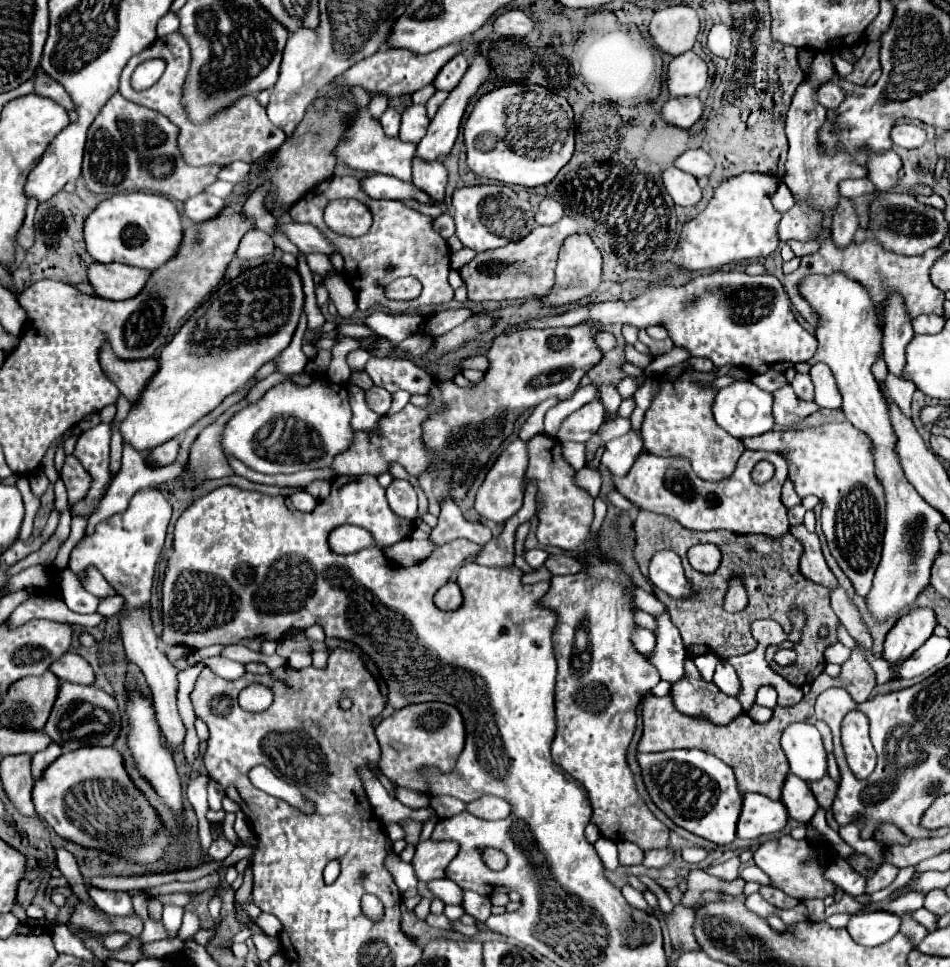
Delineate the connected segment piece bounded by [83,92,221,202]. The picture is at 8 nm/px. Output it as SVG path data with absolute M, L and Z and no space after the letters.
M119 92L109 98L89 128L83 156L83 180L91 192L151 192L175 202L203 192L217 180L221 166L189 166L177 146L179 128L163 114L125 100Z

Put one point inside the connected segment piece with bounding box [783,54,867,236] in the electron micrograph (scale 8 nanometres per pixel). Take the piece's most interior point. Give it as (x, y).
(807, 168)

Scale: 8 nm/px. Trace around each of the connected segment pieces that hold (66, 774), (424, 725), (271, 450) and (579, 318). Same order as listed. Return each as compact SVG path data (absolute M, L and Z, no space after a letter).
M85 746L61 754L33 788L35 812L65 840L115 854L133 864L153 864L171 842L171 832L163 826L157 810L147 802L125 770L123 756L115 748Z
M423 702L409 704L395 714L383 718L375 726L375 736L381 746L381 772L395 784L427 794L425 778L421 778L423 768L437 768L441 772L451 772L461 746L465 744L465 726L457 708L443 702Z
M317 374L313 376L313 382L309 386L299 386L291 380L275 384L271 390L265 392L265 396L257 404L243 408L227 422L221 442L225 454L237 456L251 470L257 470L261 474L293 474L307 468L325 468L333 462L335 454L345 452L353 438L349 420L351 406L347 398L347 388L343 384L325 380L325 376Z
M739 270L699 276L693 282L679 288L653 288L631 302L595 302L587 306L573 306L567 312L555 316L529 318L521 324L509 326L505 334L513 334L527 328L555 328L555 326L577 326L577 324L633 324L647 328L663 324L669 330L669 338L675 346L683 346L691 356L709 358L715 368L725 364L737 364L753 374L777 368L785 372L797 362L813 358L817 340L811 336L791 312L791 302L783 290L783 284L771 276L749 276Z

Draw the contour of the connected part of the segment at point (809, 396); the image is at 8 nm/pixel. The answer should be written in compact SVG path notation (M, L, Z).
M795 374L793 382L791 382L793 390L797 390L797 396L799 398L805 398L805 400L813 400L813 382L811 382L811 376L809 374Z

